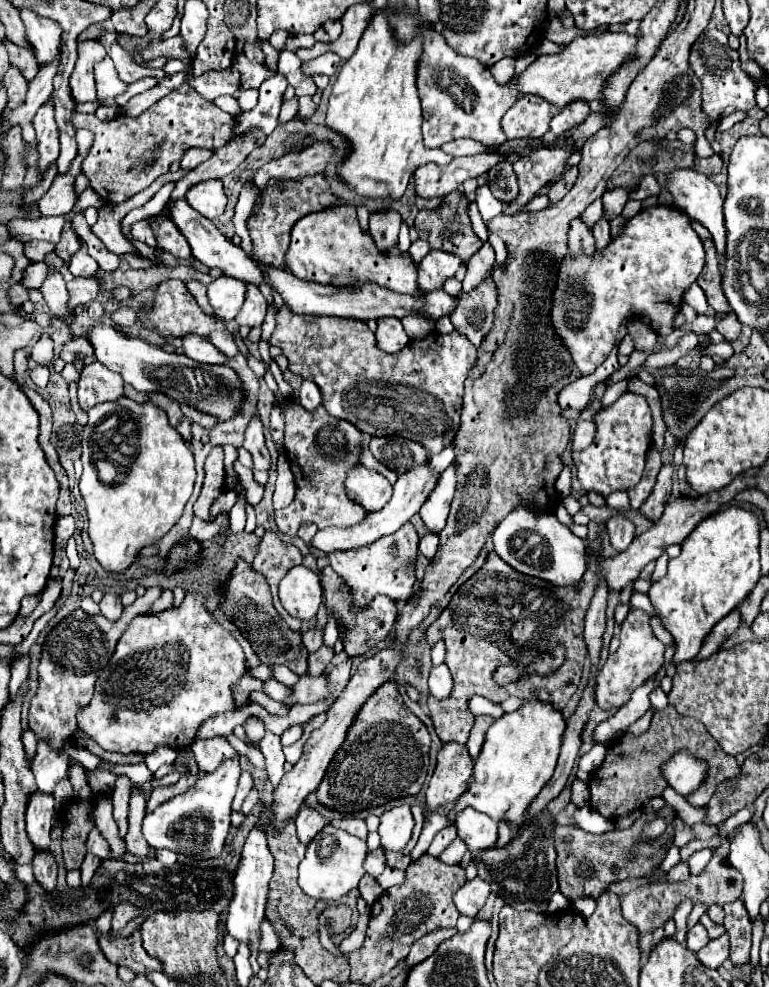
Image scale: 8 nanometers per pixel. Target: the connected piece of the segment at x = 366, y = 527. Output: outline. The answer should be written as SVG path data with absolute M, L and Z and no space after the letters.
M428 463L422 465L422 467L418 467L418 469L412 469L410 473L406 473L406 477L398 477L398 481L396 481L396 485L394 485L394 495L392 495L392 499L386 503L384 509L380 509L378 513L368 513L360 523L356 523L356 525L352 525L352 527L346 527L346 529L342 529L342 527L326 527L326 529L320 529L320 531L312 537L310 545L312 545L314 549L318 549L318 551L322 551L322 553L328 555L328 553L334 553L334 551L358 549L358 547L362 547L362 545L370 545L370 543L378 541L378 539L384 537L384 535L392 535L392 533L396 533L406 521L410 521L412 515L418 513L418 509L422 507L422 503L428 499L430 491L434 489L434 485L436 485L436 479L432 477Z

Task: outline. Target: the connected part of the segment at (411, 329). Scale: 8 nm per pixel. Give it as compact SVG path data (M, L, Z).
M418 315L404 317L402 325L410 339L422 339L434 331L434 321L430 321L428 317L418 317Z

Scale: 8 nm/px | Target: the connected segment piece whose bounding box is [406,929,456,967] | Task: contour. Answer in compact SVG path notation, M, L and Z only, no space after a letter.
M440 929L440 931L434 931L434 933L424 935L422 939L418 939L418 941L412 945L412 949L410 949L408 957L406 957L406 967L414 967L416 963L424 961L428 955L432 955L432 953L436 951L436 947L438 947L442 941L446 941L446 939L454 937L454 935L456 935L456 929Z

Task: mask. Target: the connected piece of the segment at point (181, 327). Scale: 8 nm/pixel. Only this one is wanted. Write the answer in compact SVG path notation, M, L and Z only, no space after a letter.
M168 279L162 281L156 291L154 291L154 299L152 305L150 303L142 303L142 309L138 311L138 319L142 323L142 327L156 331L158 335L162 335L164 339L168 337L186 337L186 335L200 335L206 337L212 345L216 345L218 351L222 351L226 357L234 357L234 353L238 351L236 343L234 343L234 335L226 329L226 325L222 321L218 321L216 317L206 315L198 303L194 301L194 297L190 297L190 291L186 289L186 285L178 279Z

